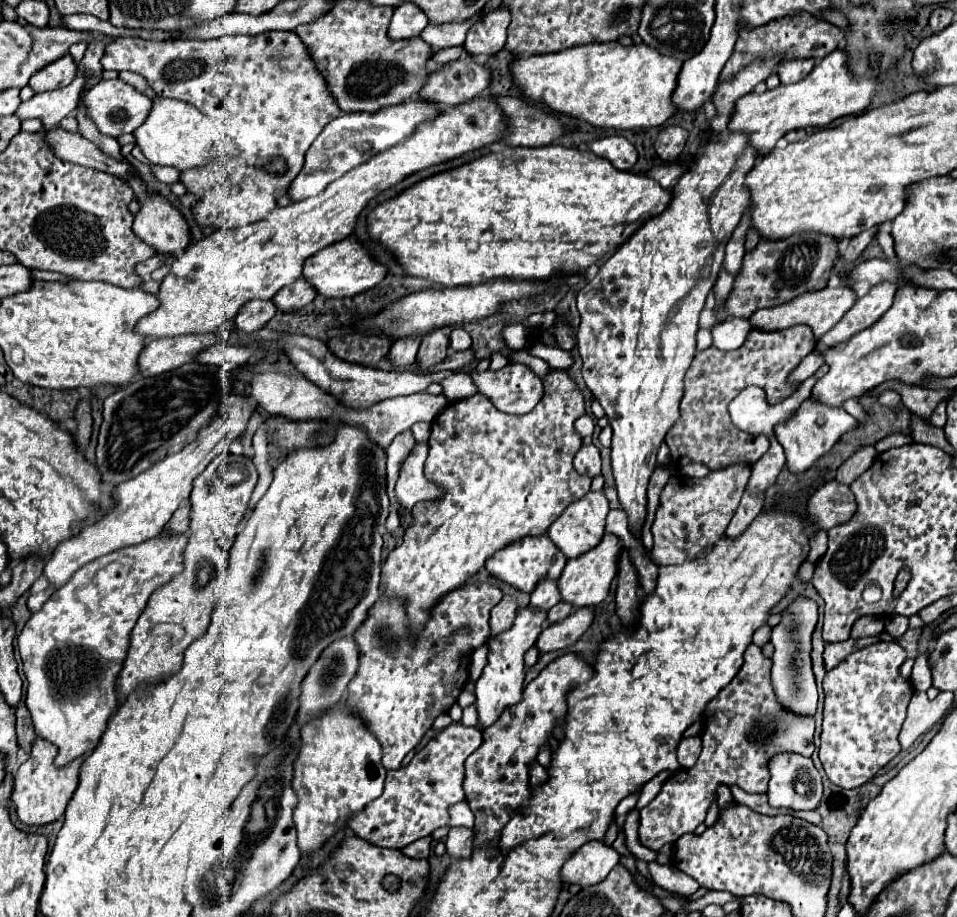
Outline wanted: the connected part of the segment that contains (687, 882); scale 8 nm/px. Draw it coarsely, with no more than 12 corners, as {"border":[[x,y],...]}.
{"border":[[648,863],[654,883],[662,889],[692,895],[698,881],[676,867]]}

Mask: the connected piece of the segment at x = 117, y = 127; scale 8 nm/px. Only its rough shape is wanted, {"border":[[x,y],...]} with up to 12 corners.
{"border":[[102,79],[82,103],[110,137],[134,133],[152,99]]}

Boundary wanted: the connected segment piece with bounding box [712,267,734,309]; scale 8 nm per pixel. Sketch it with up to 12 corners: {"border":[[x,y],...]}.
{"border":[[722,267],[712,291],[716,309],[732,291],[734,275]]}

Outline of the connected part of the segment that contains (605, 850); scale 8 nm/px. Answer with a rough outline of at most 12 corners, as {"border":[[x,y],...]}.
{"border":[[602,841],[582,845],[562,867],[582,889],[606,879],[620,863]]}

